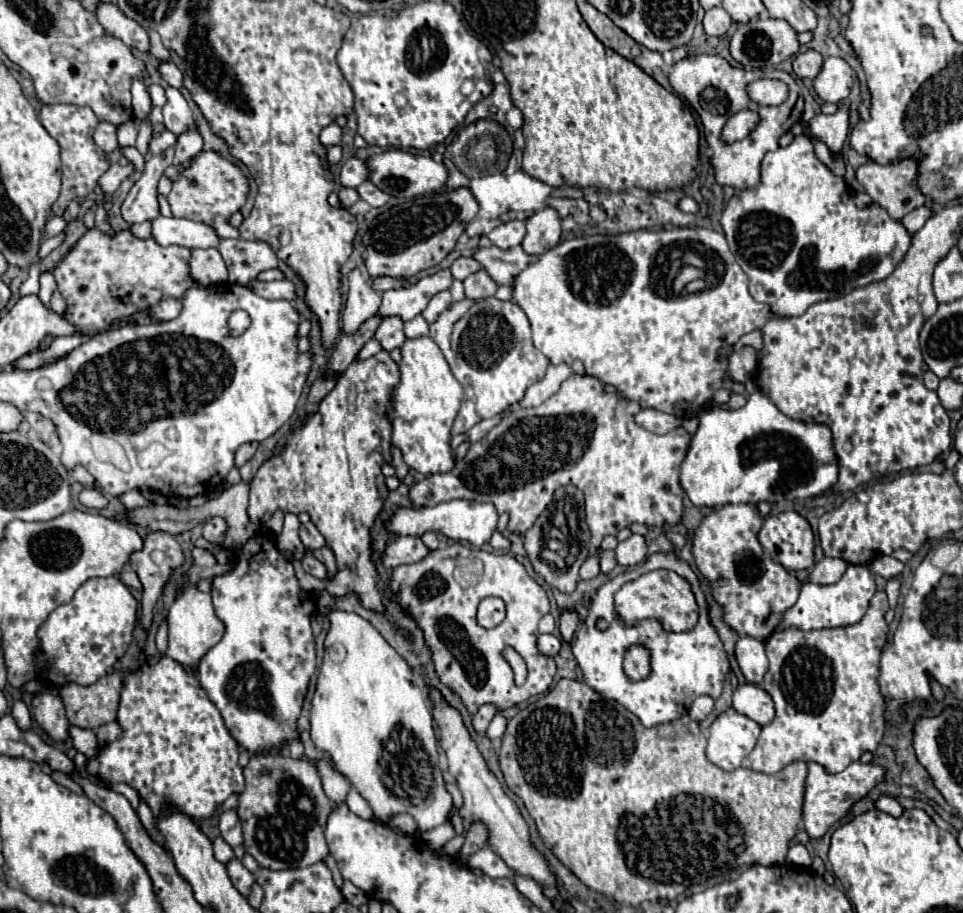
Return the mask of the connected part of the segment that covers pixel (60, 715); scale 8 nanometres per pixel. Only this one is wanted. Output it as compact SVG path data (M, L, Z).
M40 692L32 700L32 716L38 722L38 726L54 740L62 742L68 734L68 722L64 714L64 704L58 696L52 696L50 692Z

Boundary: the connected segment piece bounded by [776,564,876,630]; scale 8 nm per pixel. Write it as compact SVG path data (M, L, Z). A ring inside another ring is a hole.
M850 564L844 576L836 584L828 584L828 586L812 584L812 582L802 584L796 604L784 612L782 622L778 624L776 630L786 630L790 626L800 630L816 630L816 628L836 628L836 626L856 624L866 614L868 602L874 596L874 592L876 592L876 584L868 566Z

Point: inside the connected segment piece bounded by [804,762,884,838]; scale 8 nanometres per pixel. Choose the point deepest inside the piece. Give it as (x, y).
(828, 798)

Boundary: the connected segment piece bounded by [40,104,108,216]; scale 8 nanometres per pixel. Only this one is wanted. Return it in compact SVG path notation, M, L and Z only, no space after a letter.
M42 104L40 122L48 130L48 134L58 140L58 144L62 148L62 190L60 190L58 200L52 204L52 214L62 216L72 200L86 198L88 194L92 194L98 178L108 170L106 154L92 140L92 134L98 126L98 118L90 106Z

